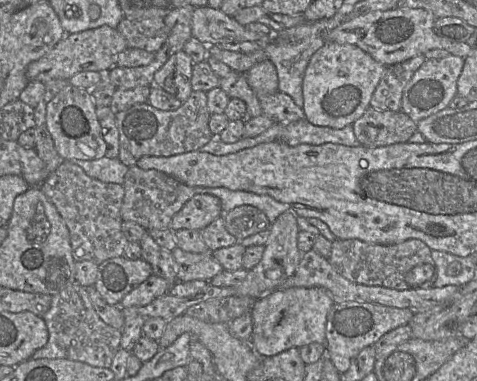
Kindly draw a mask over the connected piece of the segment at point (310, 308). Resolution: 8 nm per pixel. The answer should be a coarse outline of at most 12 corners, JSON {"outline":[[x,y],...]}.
{"outline":[[320,287],[276,289],[251,310],[252,349],[326,345]]}

